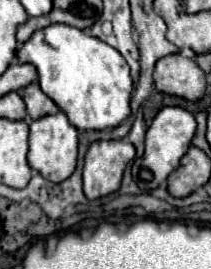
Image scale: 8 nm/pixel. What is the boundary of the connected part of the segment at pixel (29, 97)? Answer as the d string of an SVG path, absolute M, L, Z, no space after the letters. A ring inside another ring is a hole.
M37 81L29 83L27 87L23 87L21 97L23 97L25 105L27 105L27 113L29 113L31 119L39 119L39 117L53 115L53 113L59 111L59 107L41 91Z

